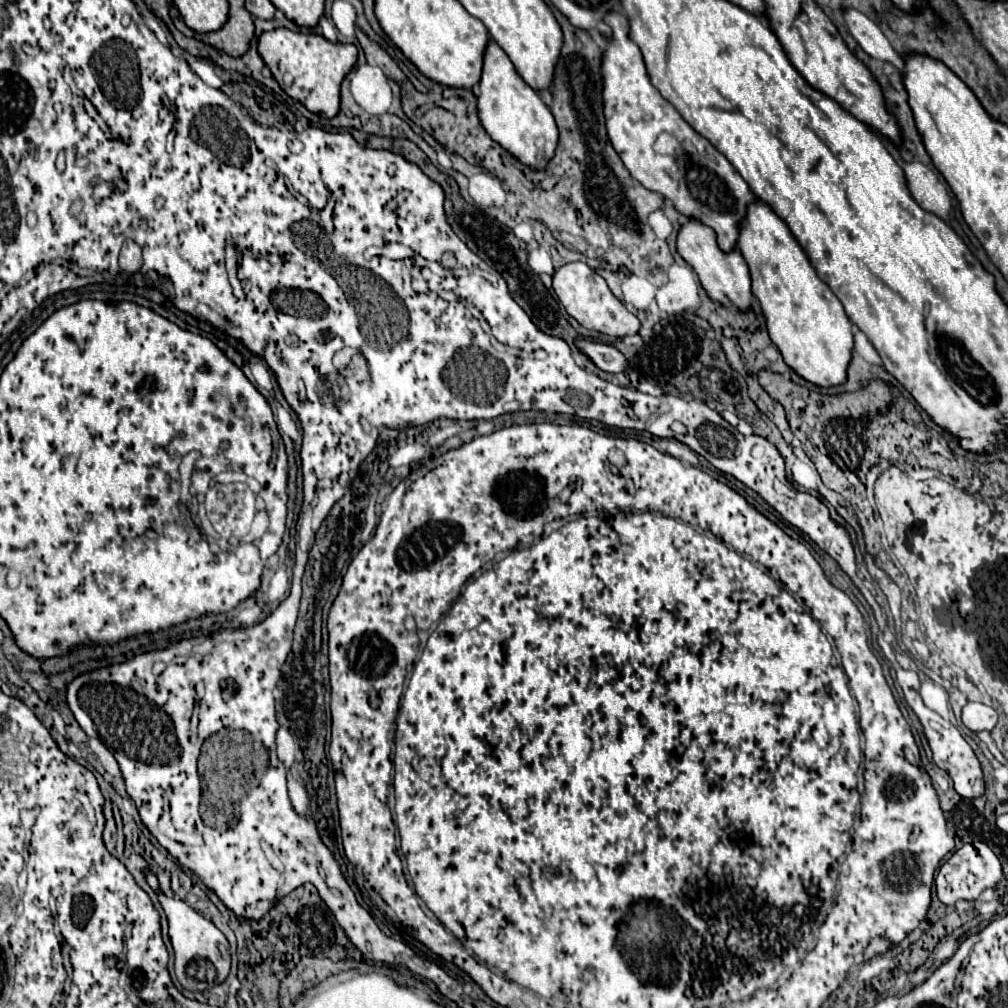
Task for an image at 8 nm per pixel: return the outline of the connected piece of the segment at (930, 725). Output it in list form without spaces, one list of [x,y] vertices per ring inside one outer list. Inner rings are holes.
[[[880,631],[880,635],[878,635],[878,643],[880,643],[884,655],[888,657],[888,661],[892,663],[892,667],[896,669],[898,683],[900,683],[900,687],[902,687],[902,691],[904,691],[904,697],[906,697],[910,709],[916,713],[916,717],[920,719],[920,723],[922,723],[922,727],[924,727],[924,735],[926,735],[928,745],[930,745],[930,749],[932,749],[934,763],[936,763],[940,769],[944,769],[944,771],[952,777],[954,789],[956,789],[956,793],[958,793],[960,797],[966,797],[966,799],[982,797],[982,795],[984,795],[984,779],[982,779],[982,769],[980,769],[980,763],[978,763],[978,759],[976,759],[976,755],[974,755],[974,751],[972,751],[972,747],[964,741],[964,737],[960,735],[960,731],[958,731],[950,721],[942,719],[938,713],[934,713],[932,709],[928,709],[928,707],[924,705],[924,701],[922,701],[922,697],[920,697],[920,679],[918,679],[918,675],[916,675],[914,671],[906,671],[906,669],[898,667],[898,663],[896,663],[896,659],[894,659],[892,647],[882,639],[882,631]]]

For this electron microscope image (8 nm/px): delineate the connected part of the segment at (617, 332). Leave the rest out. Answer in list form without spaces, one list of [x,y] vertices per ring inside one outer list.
[[[566,263],[560,269],[556,269],[552,277],[552,287],[554,293],[558,295],[560,303],[566,307],[568,315],[572,315],[582,327],[606,333],[610,337],[626,337],[626,335],[636,335],[640,329],[640,321],[636,315],[632,315],[622,301],[618,301],[612,291],[608,289],[606,281],[592,271],[586,263]]]

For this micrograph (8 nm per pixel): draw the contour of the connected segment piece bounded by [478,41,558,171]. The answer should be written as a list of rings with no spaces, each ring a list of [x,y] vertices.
[[[494,41],[488,43],[488,51],[484,55],[482,79],[478,85],[478,111],[486,133],[522,165],[536,171],[548,167],[548,161],[558,149],[556,121],[540,95],[524,83],[508,55]]]

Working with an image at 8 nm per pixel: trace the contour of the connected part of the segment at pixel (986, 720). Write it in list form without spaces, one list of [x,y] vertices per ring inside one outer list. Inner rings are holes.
[[[968,703],[962,709],[962,723],[974,733],[992,731],[996,727],[996,721],[998,721],[998,713],[984,703]]]

